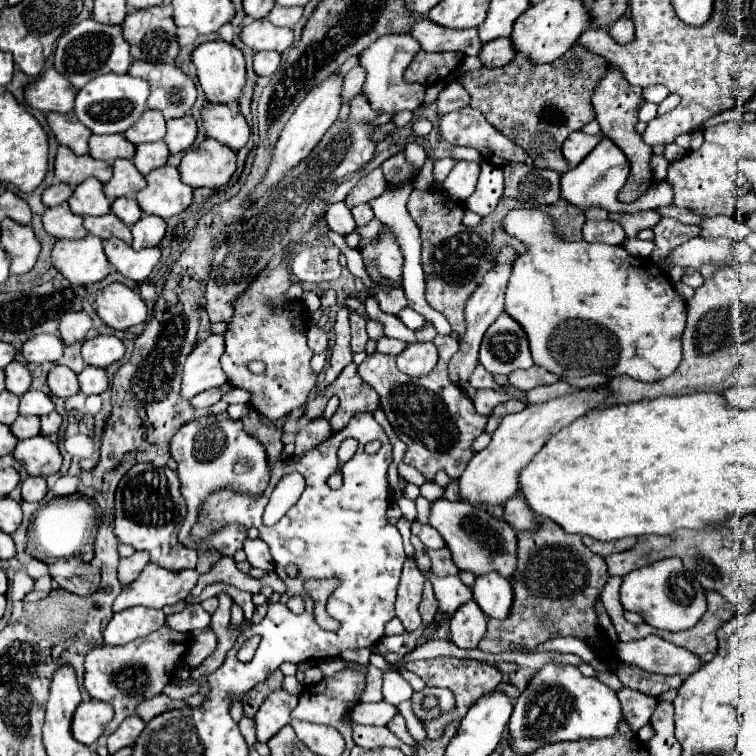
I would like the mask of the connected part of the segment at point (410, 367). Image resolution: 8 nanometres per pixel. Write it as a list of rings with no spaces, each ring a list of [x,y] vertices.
[[[410,343],[402,353],[396,355],[398,369],[410,377],[422,377],[434,369],[438,351],[434,343]]]

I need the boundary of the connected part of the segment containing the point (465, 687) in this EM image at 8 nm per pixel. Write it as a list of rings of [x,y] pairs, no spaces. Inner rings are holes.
[[[434,657],[434,659],[424,659],[424,661],[410,661],[406,665],[408,671],[420,675],[426,685],[434,685],[434,687],[446,687],[454,693],[454,699],[456,699],[456,707],[448,713],[448,715],[440,715],[436,717],[436,721],[426,721],[424,723],[424,729],[426,729],[426,735],[428,739],[438,739],[444,731],[444,727],[448,725],[448,721],[454,721],[454,719],[460,719],[462,715],[458,713],[466,713],[470,709],[470,705],[482,697],[484,693],[496,689],[498,683],[502,683],[504,675],[500,671],[496,671],[490,663],[482,663],[482,661],[476,661],[476,659],[456,659],[456,657]]]

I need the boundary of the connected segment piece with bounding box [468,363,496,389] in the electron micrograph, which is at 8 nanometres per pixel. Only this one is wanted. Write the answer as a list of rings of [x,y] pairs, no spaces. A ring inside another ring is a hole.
[[[478,363],[476,365],[476,369],[474,369],[474,373],[472,373],[472,377],[468,379],[470,381],[470,385],[474,387],[474,389],[486,389],[486,387],[496,387],[496,383],[494,383],[494,379],[492,379],[492,375],[486,371],[486,369],[482,369],[482,365]]]

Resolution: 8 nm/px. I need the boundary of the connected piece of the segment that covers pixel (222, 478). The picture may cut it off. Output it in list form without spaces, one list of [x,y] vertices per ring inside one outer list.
[[[228,413],[206,415],[198,421],[190,421],[176,431],[170,441],[170,453],[178,463],[178,479],[180,479],[180,493],[186,501],[187,514],[182,529],[180,529],[180,543],[188,545],[196,551],[206,551],[210,547],[218,549],[222,555],[232,557],[246,539],[244,525],[226,525],[224,529],[212,533],[204,541],[192,541],[192,525],[198,521],[198,513],[206,497],[216,493],[216,489],[236,489],[236,493],[252,493],[258,497],[270,481],[268,459],[260,441],[244,433],[242,421],[232,419]]]

